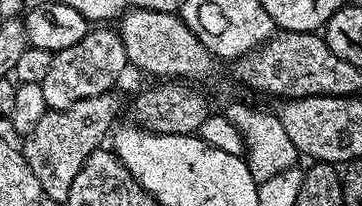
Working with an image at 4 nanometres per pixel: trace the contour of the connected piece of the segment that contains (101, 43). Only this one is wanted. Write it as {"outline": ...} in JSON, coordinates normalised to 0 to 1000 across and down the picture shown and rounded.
{"outline":[[[262,131],[232,184],[221,184],[210,223],[188,223],[188,243],[149,257],[144,325],[133,335],[133,359],[110,417],[124,519],[155,544],[177,544],[188,515],[232,476],[265,476],[307,442],[345,330],[354,330],[354,296],[337,180],[312,131]]]}

